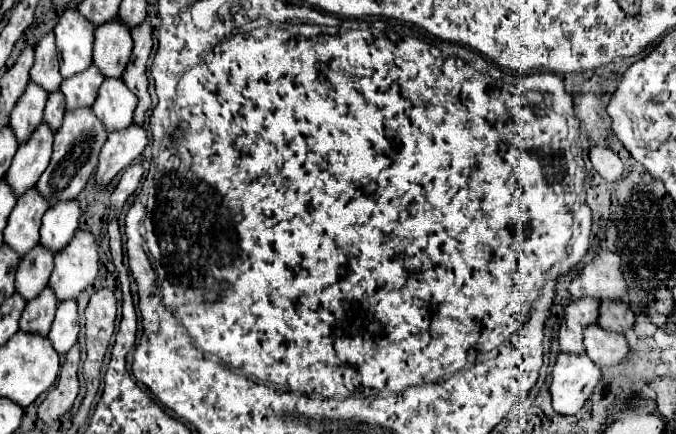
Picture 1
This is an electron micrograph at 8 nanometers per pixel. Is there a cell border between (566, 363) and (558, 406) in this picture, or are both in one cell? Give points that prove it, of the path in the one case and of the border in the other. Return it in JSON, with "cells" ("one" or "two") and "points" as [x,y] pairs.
{"cells":"one","points":[[560,388]]}

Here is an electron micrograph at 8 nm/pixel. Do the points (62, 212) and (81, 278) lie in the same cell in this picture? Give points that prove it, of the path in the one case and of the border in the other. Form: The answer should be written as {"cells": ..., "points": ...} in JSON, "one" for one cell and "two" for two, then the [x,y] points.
{"cells":"two","points":[[54,255],[71,241],[71,238],[75,235],[75,232],[80,227]]}

